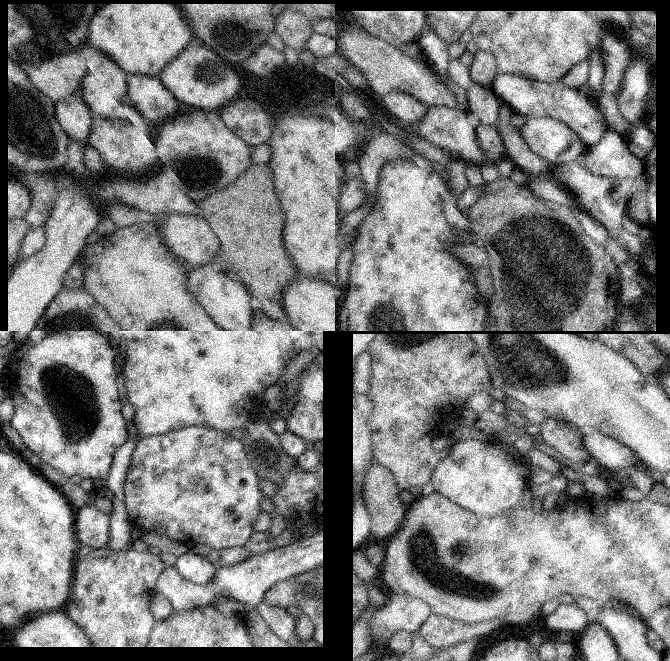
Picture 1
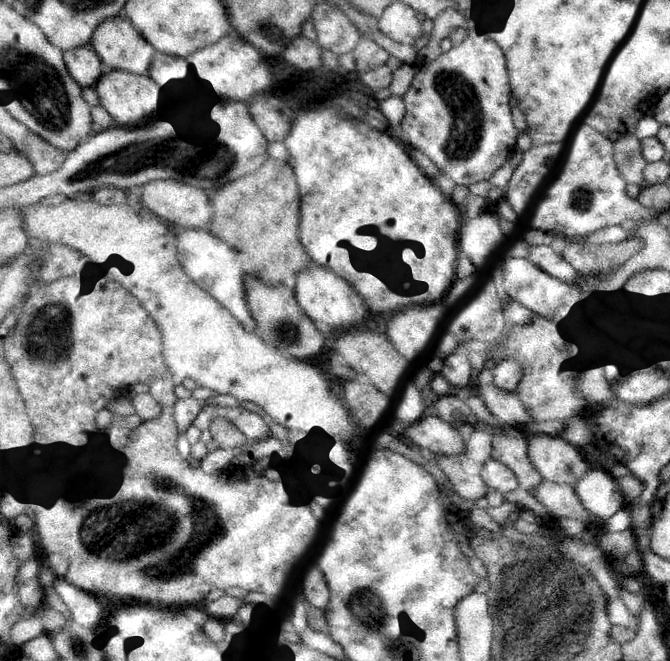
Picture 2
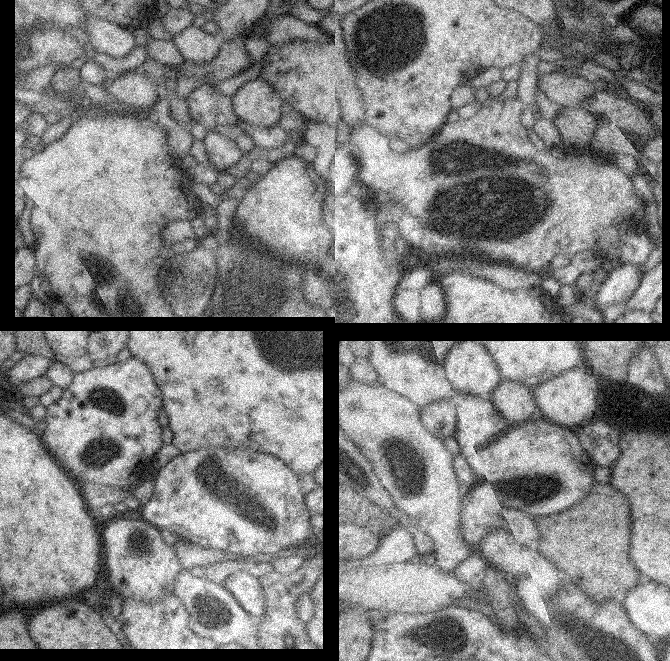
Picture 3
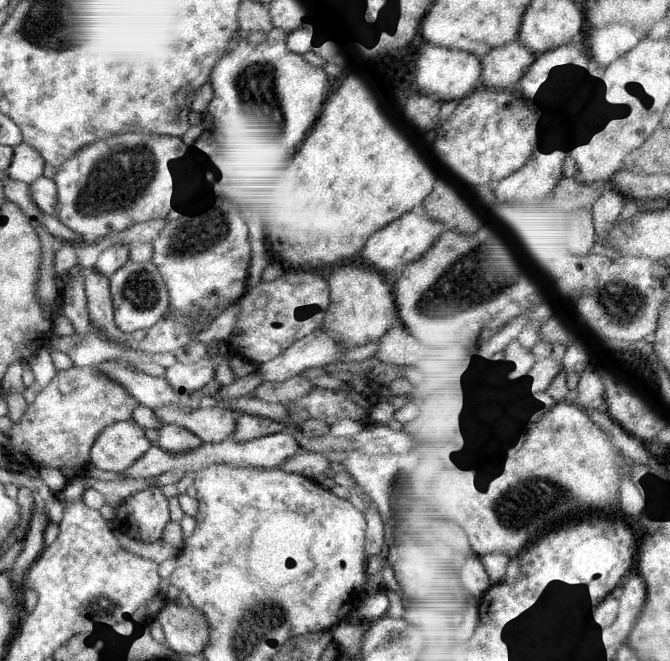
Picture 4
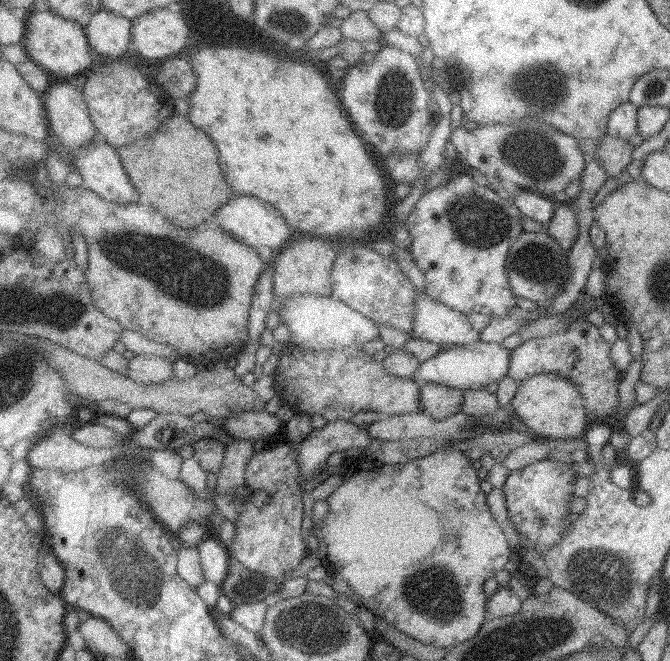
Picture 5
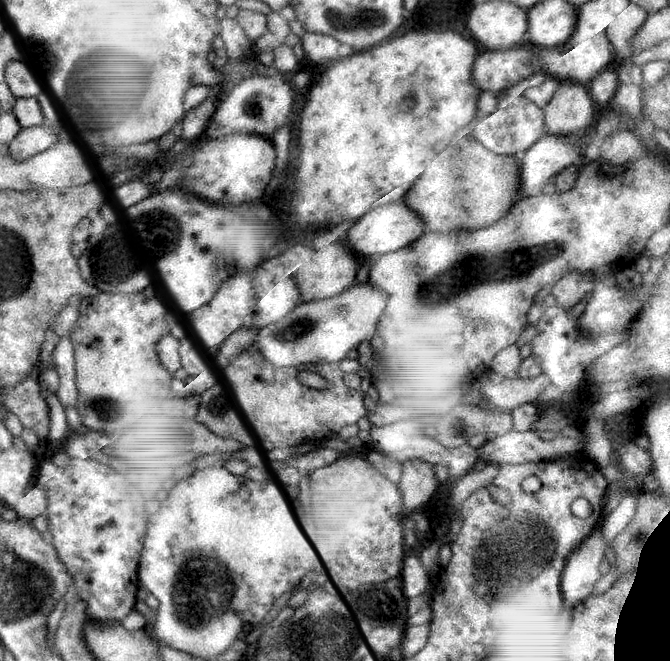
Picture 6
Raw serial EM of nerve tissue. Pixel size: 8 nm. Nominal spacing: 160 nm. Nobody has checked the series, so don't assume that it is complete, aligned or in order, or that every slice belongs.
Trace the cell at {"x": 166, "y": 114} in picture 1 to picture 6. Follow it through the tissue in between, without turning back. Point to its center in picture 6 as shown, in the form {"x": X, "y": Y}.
{"x": 548, "y": 23}

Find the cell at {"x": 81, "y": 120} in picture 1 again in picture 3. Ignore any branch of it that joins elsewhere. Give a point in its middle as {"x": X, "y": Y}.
{"x": 442, "y": 418}

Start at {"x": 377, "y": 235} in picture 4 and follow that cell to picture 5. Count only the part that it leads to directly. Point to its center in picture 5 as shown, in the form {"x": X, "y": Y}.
{"x": 253, "y": 221}

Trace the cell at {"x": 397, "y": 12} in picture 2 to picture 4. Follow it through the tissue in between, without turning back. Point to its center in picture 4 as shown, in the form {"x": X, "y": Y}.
{"x": 288, "y": 12}

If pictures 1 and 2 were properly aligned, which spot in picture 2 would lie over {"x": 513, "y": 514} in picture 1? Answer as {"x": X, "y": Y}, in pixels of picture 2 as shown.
{"x": 169, "y": 491}

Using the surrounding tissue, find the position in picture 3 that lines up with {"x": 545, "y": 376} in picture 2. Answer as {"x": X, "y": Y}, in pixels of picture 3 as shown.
{"x": 256, "y": 34}

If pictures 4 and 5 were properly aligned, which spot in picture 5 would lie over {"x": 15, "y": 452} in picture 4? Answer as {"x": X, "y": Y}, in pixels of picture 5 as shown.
{"x": 656, "y": 404}

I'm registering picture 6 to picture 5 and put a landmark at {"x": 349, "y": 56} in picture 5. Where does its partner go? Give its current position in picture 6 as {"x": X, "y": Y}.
{"x": 297, "y": 55}

